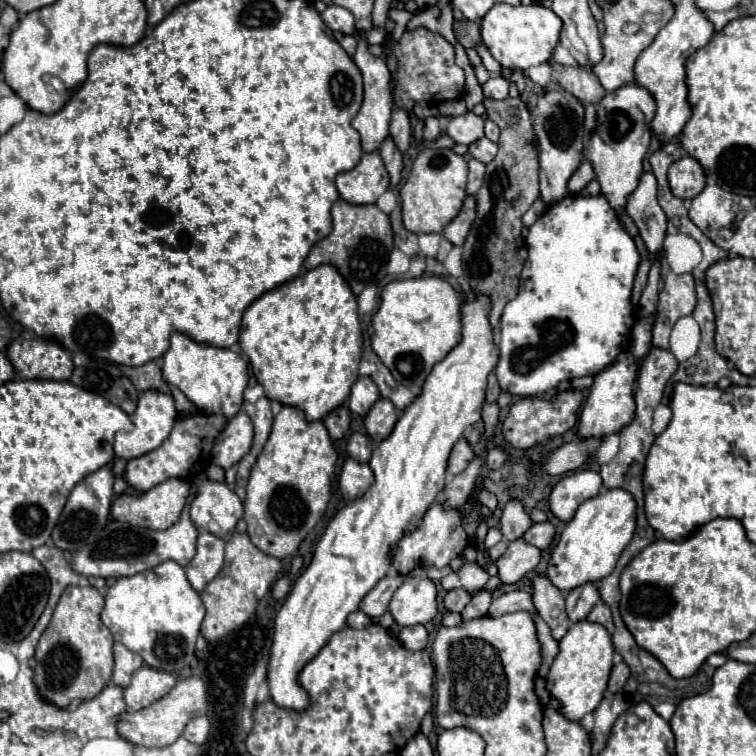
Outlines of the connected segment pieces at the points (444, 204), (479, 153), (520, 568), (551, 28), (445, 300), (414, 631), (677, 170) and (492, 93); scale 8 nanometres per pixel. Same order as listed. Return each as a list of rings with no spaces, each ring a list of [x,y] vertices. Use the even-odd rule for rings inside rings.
[[[422,149],[412,165],[408,181],[400,189],[404,227],[412,233],[442,233],[458,215],[466,199],[468,161],[452,149]]]
[[[482,137],[482,139],[478,139],[478,141],[474,141],[474,143],[470,145],[470,151],[468,151],[466,157],[468,157],[468,159],[474,157],[474,159],[480,159],[482,163],[490,163],[490,161],[496,157],[496,153],[498,153],[498,145],[492,143],[490,139]]]
[[[516,539],[496,561],[498,577],[502,579],[504,585],[512,585],[518,579],[522,579],[526,571],[532,571],[538,563],[540,563],[540,549],[528,545],[524,539]]]
[[[496,3],[482,19],[482,41],[502,67],[526,71],[534,65],[546,63],[552,57],[552,51],[558,45],[560,29],[562,19],[552,9],[538,5],[514,7],[506,3]]]
[[[418,277],[392,281],[380,295],[380,307],[372,317],[372,349],[390,369],[394,379],[410,387],[414,395],[422,393],[422,383],[432,367],[442,361],[462,339],[460,297],[442,277]]]
[[[414,625],[414,627],[404,627],[398,635],[400,643],[406,647],[406,649],[412,649],[412,651],[420,651],[420,649],[426,649],[428,645],[428,631],[424,625]]]
[[[682,157],[668,171],[670,189],[680,199],[694,199],[706,185],[702,165],[694,157]]]
[[[492,75],[482,87],[484,99],[506,99],[508,97],[508,87],[510,87],[508,79],[504,79],[500,75]]]

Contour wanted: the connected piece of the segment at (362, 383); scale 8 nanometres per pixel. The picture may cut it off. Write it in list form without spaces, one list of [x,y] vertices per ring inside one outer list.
[[[360,377],[352,387],[352,393],[348,397],[348,407],[358,415],[366,415],[370,407],[378,401],[378,397],[380,393],[376,383],[370,377]]]

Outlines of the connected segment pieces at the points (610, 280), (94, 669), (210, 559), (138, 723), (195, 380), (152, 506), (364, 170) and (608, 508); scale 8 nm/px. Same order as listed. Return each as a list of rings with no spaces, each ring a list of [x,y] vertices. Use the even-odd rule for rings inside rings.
[[[568,195],[550,205],[528,231],[528,261],[520,275],[518,297],[506,303],[500,319],[500,361],[496,365],[500,389],[518,397],[544,395],[562,381],[596,375],[626,349],[628,333],[636,321],[632,285],[640,265],[634,239],[620,225],[604,195]]]
[[[68,587],[60,597],[58,607],[54,609],[50,625],[38,641],[34,655],[34,683],[42,699],[60,709],[70,707],[74,701],[92,699],[112,679],[114,639],[112,633],[100,621],[102,607],[104,597],[94,587]]]
[[[200,531],[196,557],[184,567],[190,585],[200,593],[224,565],[224,541],[208,531]]]
[[[188,677],[176,683],[176,687],[156,703],[152,703],[146,709],[140,709],[136,713],[124,713],[118,717],[118,731],[124,739],[128,739],[134,745],[144,745],[144,747],[166,747],[174,743],[186,723],[198,715],[206,715],[210,711],[208,705],[208,685],[202,677]]]
[[[172,333],[170,349],[164,355],[162,379],[168,385],[178,387],[202,413],[230,419],[242,407],[242,391],[248,383],[248,365],[238,353],[230,349],[200,345],[182,333]]]
[[[168,479],[160,485],[156,485],[154,489],[142,493],[142,495],[120,495],[114,499],[112,505],[112,517],[116,521],[128,523],[132,527],[144,527],[144,529],[168,529],[172,527],[178,519],[180,513],[188,501],[188,493],[190,493],[190,485],[184,479]]]
[[[364,153],[362,161],[346,173],[336,177],[340,197],[350,205],[370,205],[388,189],[388,171],[380,153]]]
[[[608,489],[606,493],[586,499],[576,515],[566,523],[560,533],[558,545],[552,551],[548,563],[548,579],[564,593],[598,581],[612,573],[620,553],[630,543],[636,529],[636,501],[626,489]]]

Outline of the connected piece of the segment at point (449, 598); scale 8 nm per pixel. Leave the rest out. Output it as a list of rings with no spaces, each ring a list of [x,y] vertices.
[[[452,589],[444,597],[444,605],[446,605],[448,611],[462,611],[472,597],[474,597],[474,593],[468,593],[468,591],[462,591],[462,589]]]

